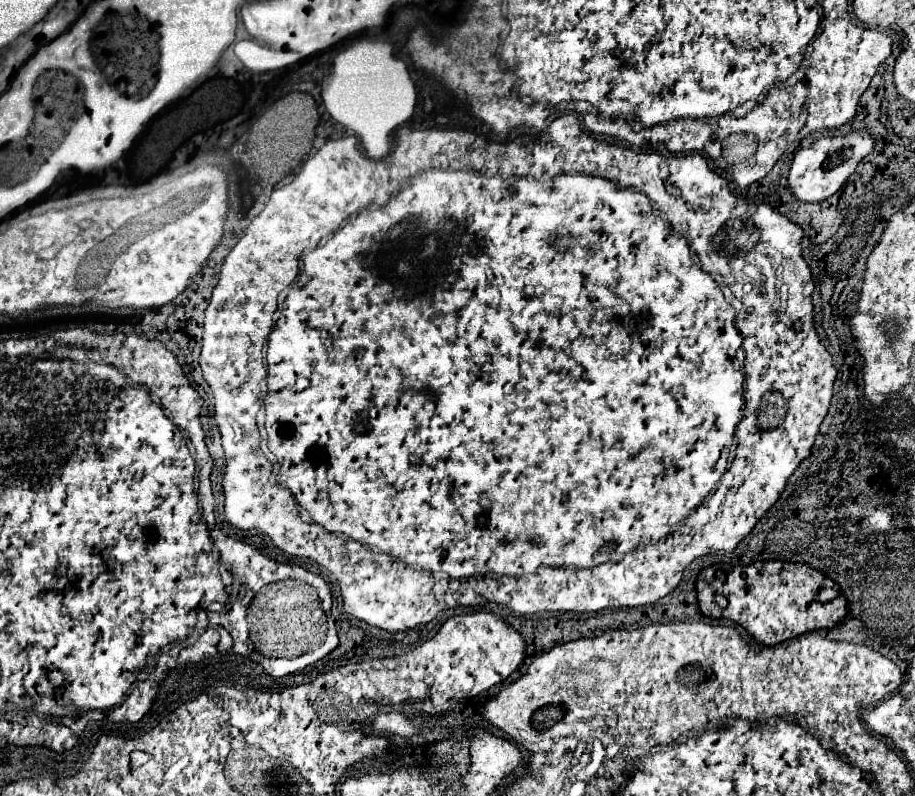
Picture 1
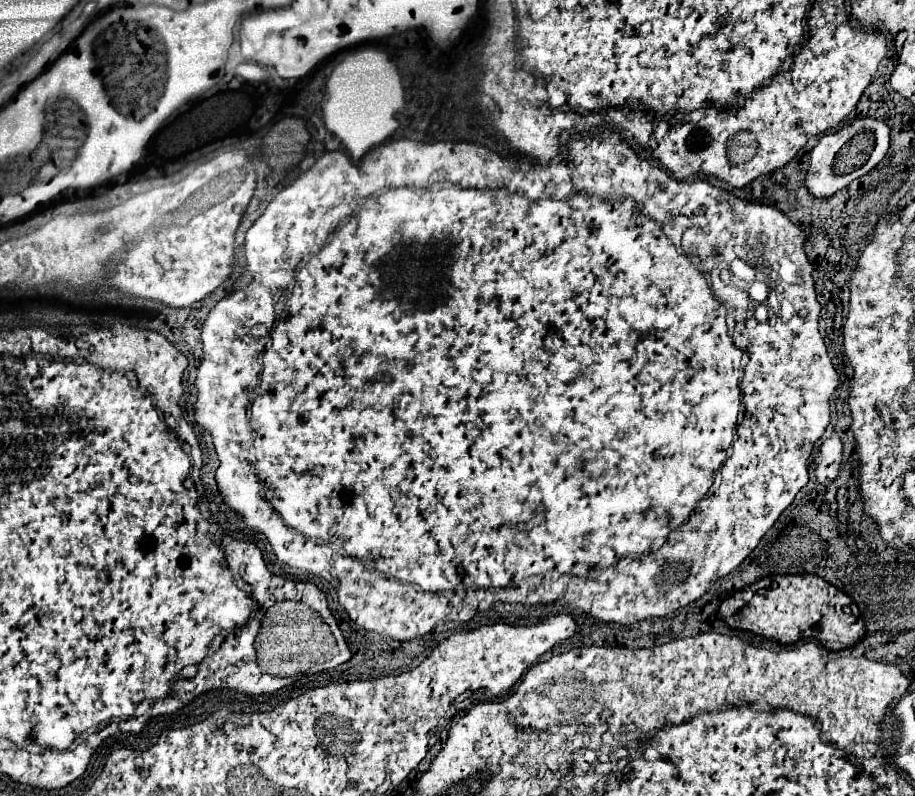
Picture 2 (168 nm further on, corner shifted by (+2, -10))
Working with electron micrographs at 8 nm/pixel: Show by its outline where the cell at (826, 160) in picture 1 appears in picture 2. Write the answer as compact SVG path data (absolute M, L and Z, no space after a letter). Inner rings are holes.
M857 118L841 130L827 134L819 140L819 144L811 152L811 164L805 178L805 186L817 198L833 196L835 192L847 188L859 176L871 172L889 150L889 132L891 128L885 120L879 118Z

